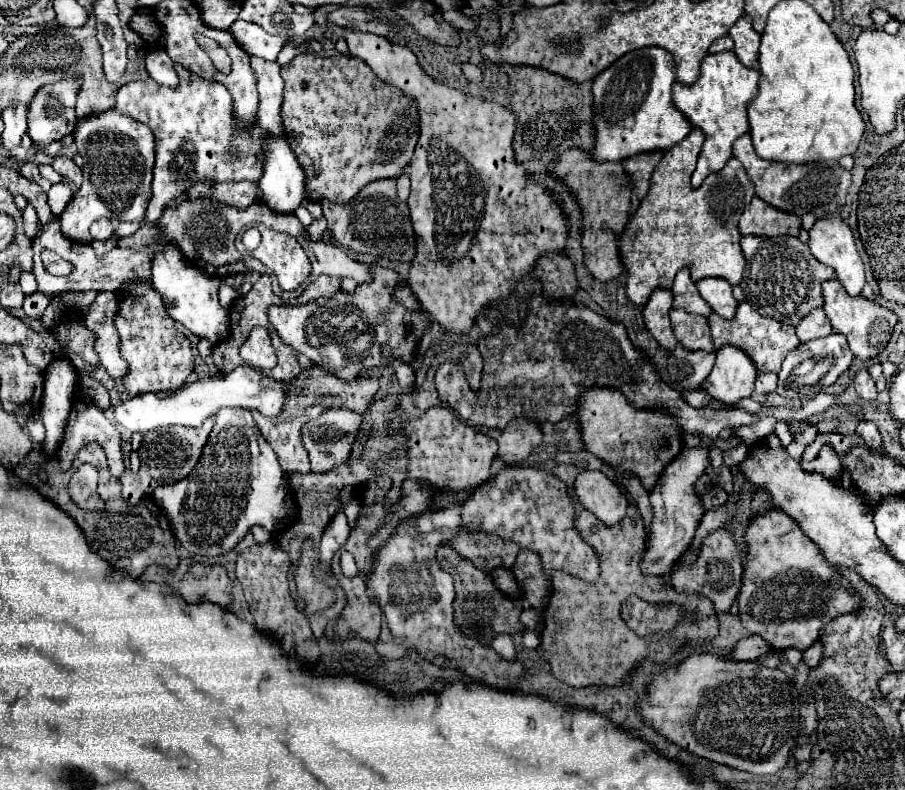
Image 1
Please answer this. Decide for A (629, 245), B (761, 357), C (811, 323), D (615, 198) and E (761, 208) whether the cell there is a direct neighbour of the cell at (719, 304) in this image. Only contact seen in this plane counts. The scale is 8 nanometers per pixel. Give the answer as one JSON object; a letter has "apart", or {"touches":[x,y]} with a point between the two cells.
{"A":{"touches":[717,277]},"B":{"touches":[723,317]},"C":"apart","D":"apart","E":"apart"}

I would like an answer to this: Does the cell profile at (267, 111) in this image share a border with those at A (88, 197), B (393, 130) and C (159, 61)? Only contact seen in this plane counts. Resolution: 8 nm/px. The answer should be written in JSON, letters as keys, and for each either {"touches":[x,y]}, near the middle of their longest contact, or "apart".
{"A":{"touches":[153,163]},"B":{"touches":[282,102]},"C":{"touches":[163,84]}}

